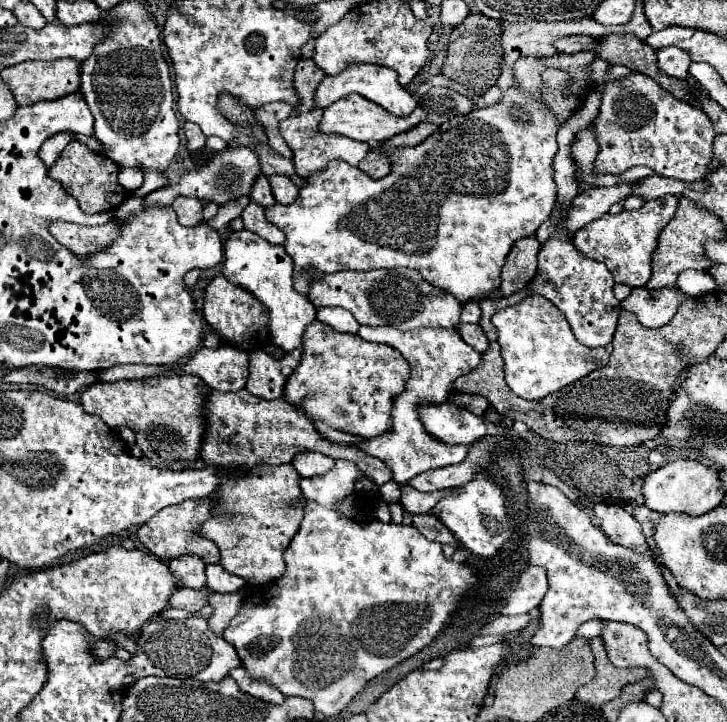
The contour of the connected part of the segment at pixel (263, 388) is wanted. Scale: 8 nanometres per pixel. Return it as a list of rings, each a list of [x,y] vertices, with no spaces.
[[[303,346],[287,352],[281,360],[269,356],[265,350],[253,350],[249,353],[249,377],[246,390],[265,398],[275,400],[283,396],[283,386],[293,370],[299,366],[303,356]]]

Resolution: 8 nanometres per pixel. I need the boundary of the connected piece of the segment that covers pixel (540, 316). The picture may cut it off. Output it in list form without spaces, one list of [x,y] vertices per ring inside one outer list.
[[[523,298],[519,304],[497,310],[493,314],[493,324],[499,332],[497,342],[501,344],[505,362],[505,380],[517,396],[527,400],[539,400],[553,394],[609,362],[605,348],[591,350],[583,346],[573,336],[563,312],[555,310],[551,302],[543,302],[543,298]]]

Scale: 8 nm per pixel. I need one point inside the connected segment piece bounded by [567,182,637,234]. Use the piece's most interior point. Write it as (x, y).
(593, 203)

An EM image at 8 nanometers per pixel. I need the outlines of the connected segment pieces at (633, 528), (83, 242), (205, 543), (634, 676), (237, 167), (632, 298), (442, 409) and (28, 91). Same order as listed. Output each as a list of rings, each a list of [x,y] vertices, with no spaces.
[[[595,504],[593,512],[601,520],[601,528],[613,542],[619,542],[627,548],[635,548],[635,552],[649,552],[651,556],[655,556],[655,552],[647,546],[645,536],[641,534],[639,522],[625,508],[617,504]]]
[[[111,220],[103,226],[79,226],[71,222],[51,222],[49,232],[67,246],[75,256],[83,258],[89,254],[95,254],[99,250],[105,250],[119,232],[119,222]]]
[[[201,498],[201,500],[183,500],[179,504],[167,506],[163,510],[159,510],[149,522],[145,522],[139,530],[137,530],[137,538],[141,540],[141,544],[155,554],[161,560],[169,560],[169,558],[177,558],[179,554],[199,554],[199,558],[203,558],[205,564],[219,564],[221,554],[215,542],[211,542],[209,538],[203,538],[199,534],[199,526],[211,516],[211,508],[215,506],[215,502],[211,498]]]
[[[601,636],[591,640],[591,648],[595,654],[597,674],[589,684],[581,686],[577,692],[577,698],[585,704],[601,706],[605,702],[611,702],[613,698],[617,698],[621,694],[623,686],[639,682],[639,680],[649,676],[647,668],[625,668],[625,670],[621,670],[621,668],[613,666],[605,654],[605,646],[603,646]]]
[[[227,148],[221,154],[215,154],[209,164],[205,164],[201,170],[189,172],[181,176],[181,180],[173,186],[159,188],[145,196],[147,206],[171,206],[177,196],[193,196],[201,198],[205,202],[217,202],[225,204],[229,200],[237,200],[239,196],[247,196],[255,184],[255,178],[261,174],[259,170],[259,158],[251,148]]]
[[[663,286],[657,290],[649,288],[633,288],[631,294],[621,302],[621,308],[633,312],[639,322],[647,328],[661,328],[665,326],[677,312],[677,308],[689,296],[677,286]]]
[[[451,402],[425,404],[419,408],[419,418],[429,436],[449,446],[469,446],[487,432],[483,418],[469,410],[459,410]]]
[[[69,58],[51,60],[51,62],[35,62],[35,60],[33,62],[23,62],[23,64],[7,66],[1,72],[1,78],[13,90],[17,104],[23,106],[23,104],[61,98],[63,94],[79,92],[79,62],[71,62]]]

